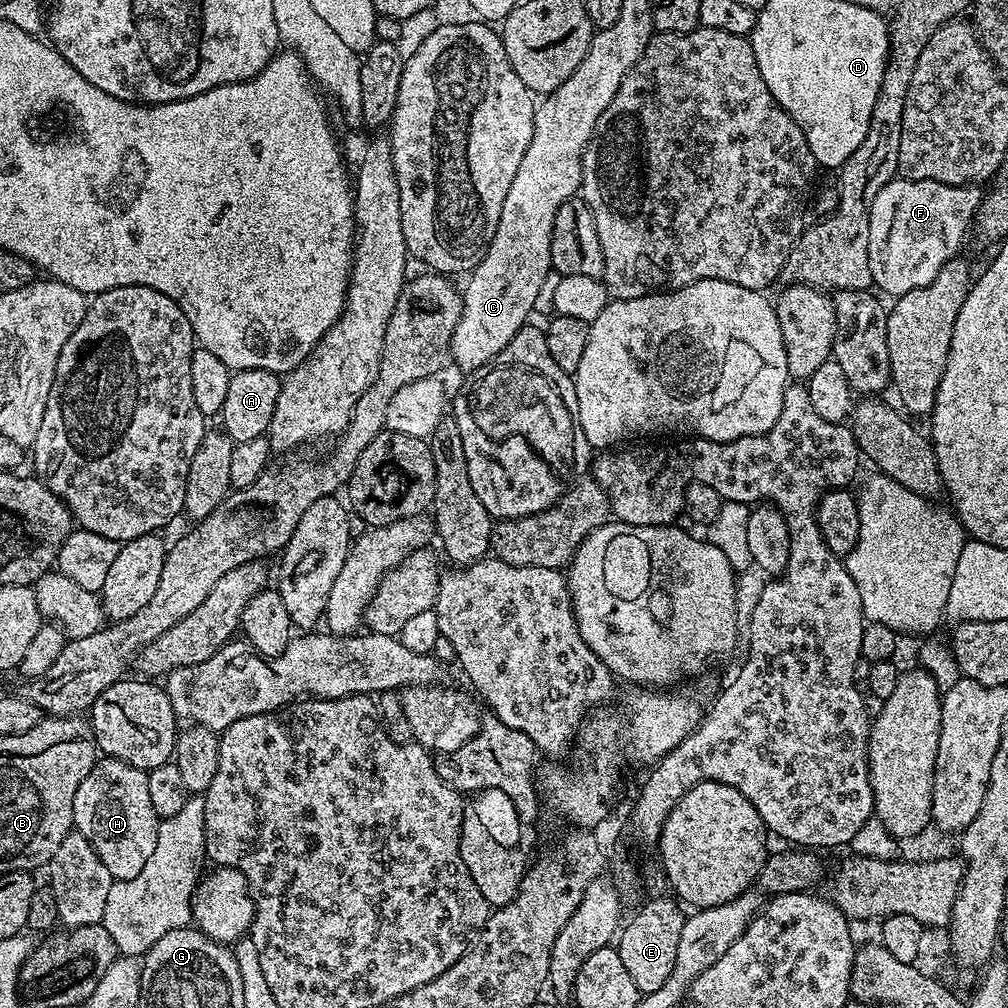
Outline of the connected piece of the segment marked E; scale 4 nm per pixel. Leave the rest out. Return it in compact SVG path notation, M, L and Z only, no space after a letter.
M666 897L648 898L652 900L646 901L637 910L636 917L629 924L627 921L623 925L618 936L620 957L641 994L666 986L666 978L670 978L670 970L674 970L674 962L678 958L678 938L682 935L686 912L683 912L685 909L675 899L672 901L664 898Z

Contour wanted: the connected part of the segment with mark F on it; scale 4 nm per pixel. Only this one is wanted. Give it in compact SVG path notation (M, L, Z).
M897 178L882 186L878 198L874 198L874 206L870 206L870 274L873 285L895 298L934 282L938 270L942 270L944 263L955 257L959 253L956 251L963 246L968 227L973 227L981 199L979 187L962 184Z

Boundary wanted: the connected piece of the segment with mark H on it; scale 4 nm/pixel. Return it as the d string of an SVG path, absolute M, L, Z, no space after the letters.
M111 758L97 759L95 766L82 778L82 786L78 786L78 794L74 794L74 818L72 819L75 831L81 832L94 846L102 866L110 870L113 881L137 878L142 866L149 861L154 846L158 843L158 830L161 817L154 810L154 802L150 802L150 782L145 769L135 768L121 760Z

